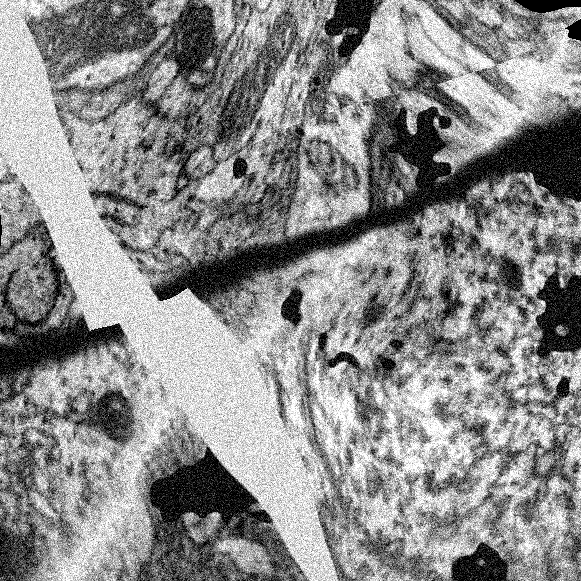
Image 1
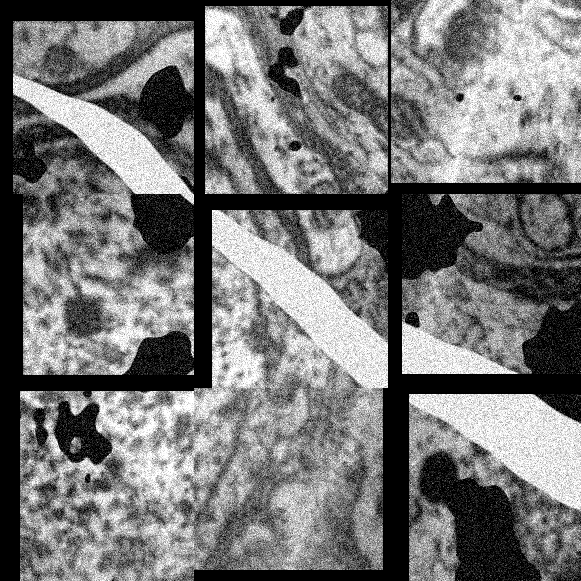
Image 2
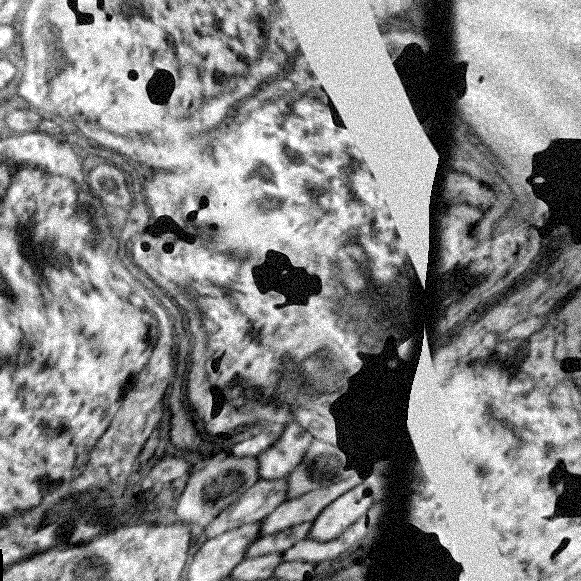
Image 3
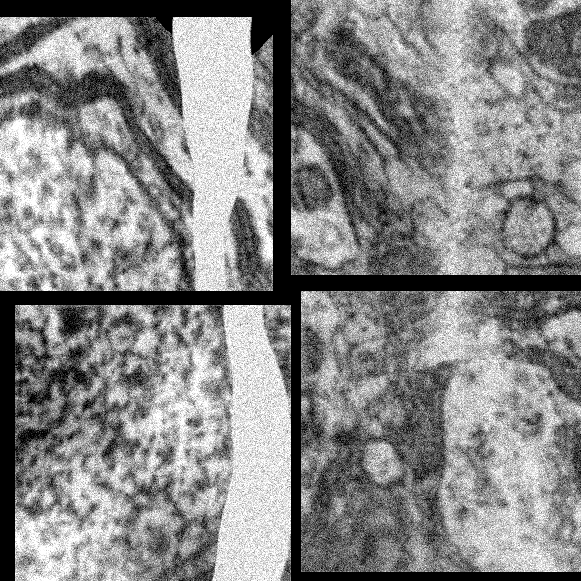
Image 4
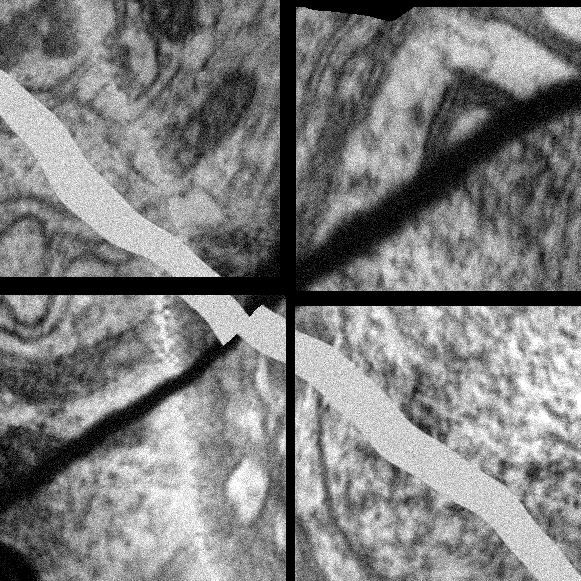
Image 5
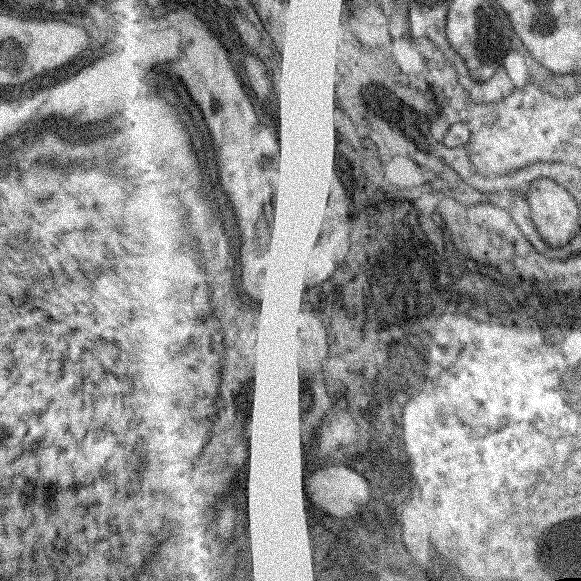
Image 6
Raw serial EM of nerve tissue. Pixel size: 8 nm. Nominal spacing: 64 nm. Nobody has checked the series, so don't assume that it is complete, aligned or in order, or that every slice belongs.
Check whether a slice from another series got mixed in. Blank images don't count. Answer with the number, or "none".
3

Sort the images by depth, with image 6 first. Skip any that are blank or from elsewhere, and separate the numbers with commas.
6, 5, 1, 2, 4

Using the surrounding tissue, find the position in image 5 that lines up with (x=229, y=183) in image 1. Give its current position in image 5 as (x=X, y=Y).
(x=207, y=212)

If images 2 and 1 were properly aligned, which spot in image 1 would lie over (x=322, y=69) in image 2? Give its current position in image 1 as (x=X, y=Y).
(x=304, y=7)

